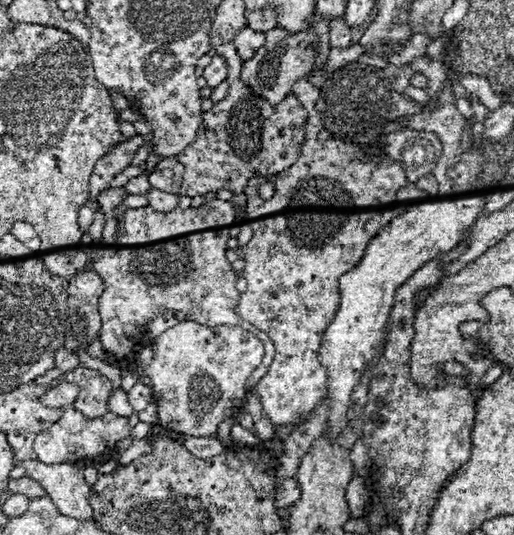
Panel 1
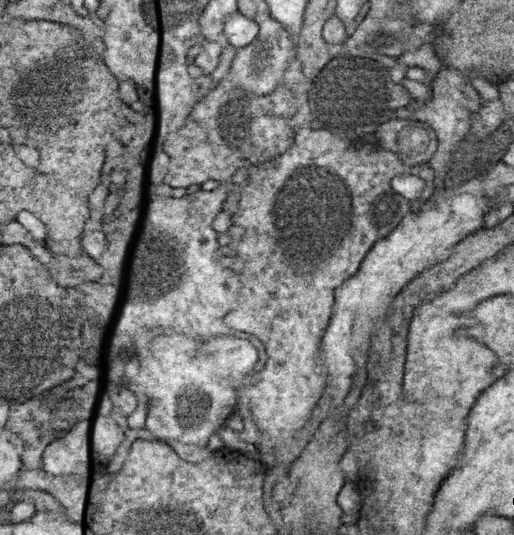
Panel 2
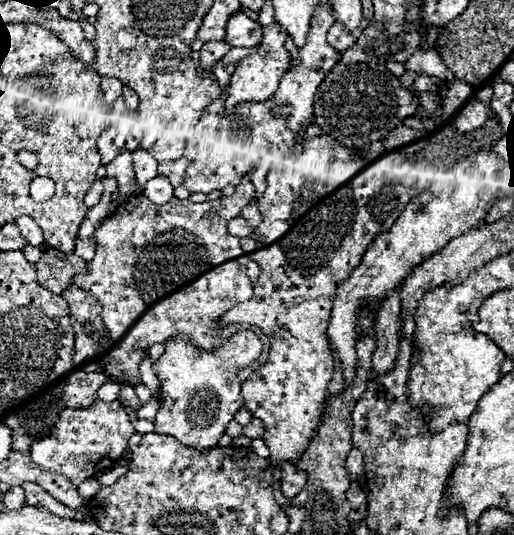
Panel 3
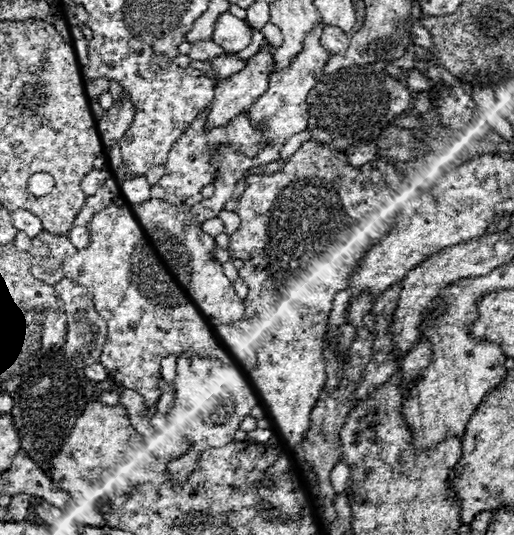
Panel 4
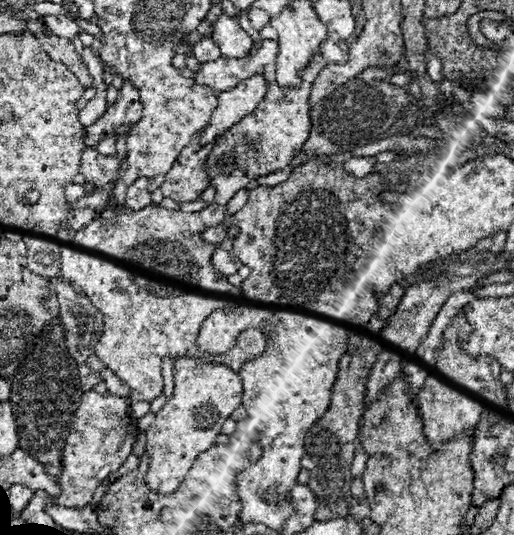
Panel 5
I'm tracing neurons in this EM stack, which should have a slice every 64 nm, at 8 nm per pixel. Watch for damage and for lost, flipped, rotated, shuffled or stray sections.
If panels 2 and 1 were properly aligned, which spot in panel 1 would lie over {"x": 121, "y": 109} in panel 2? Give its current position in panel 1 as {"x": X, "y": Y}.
{"x": 110, "y": 116}

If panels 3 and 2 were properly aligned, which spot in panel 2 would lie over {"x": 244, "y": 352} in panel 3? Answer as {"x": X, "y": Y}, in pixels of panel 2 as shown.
{"x": 238, "y": 359}

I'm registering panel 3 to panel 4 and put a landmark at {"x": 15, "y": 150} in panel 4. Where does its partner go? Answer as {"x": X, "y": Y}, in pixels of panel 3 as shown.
{"x": 17, "y": 156}

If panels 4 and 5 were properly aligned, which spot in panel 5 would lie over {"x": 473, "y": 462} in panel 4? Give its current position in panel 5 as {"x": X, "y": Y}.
{"x": 485, "y": 446}

